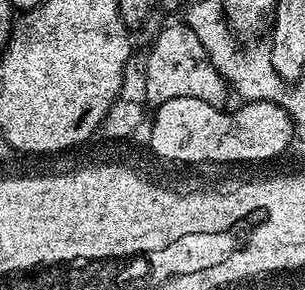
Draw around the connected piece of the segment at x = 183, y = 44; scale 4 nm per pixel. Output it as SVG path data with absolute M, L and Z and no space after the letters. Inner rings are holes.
M185 22L170 24L154 40L154 46L146 56L148 90L144 94L147 105L157 106L172 102L172 98L200 98L212 106L225 109L226 79L217 72L210 57L204 50L203 43Z

